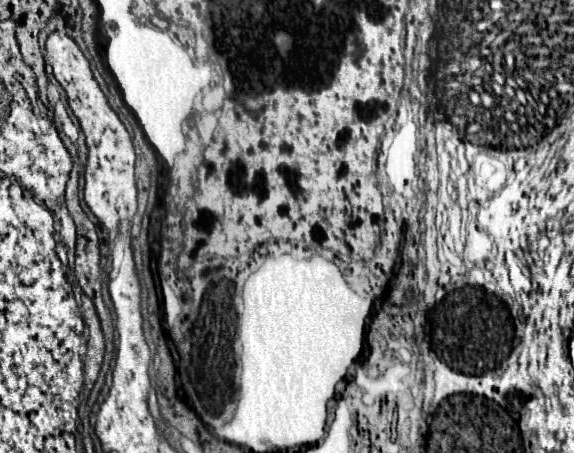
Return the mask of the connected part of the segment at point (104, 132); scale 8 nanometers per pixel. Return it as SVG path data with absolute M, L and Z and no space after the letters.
M52 32L46 40L46 60L54 68L54 78L66 90L68 106L80 122L80 128L88 144L86 186L84 200L92 214L106 230L118 230L122 220L130 220L136 214L136 180L134 180L134 146L128 130L120 122L118 114L110 108L98 82L92 76L90 64L80 52L78 44L70 36Z

